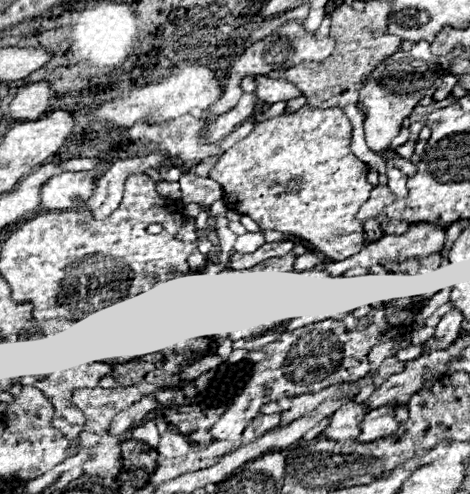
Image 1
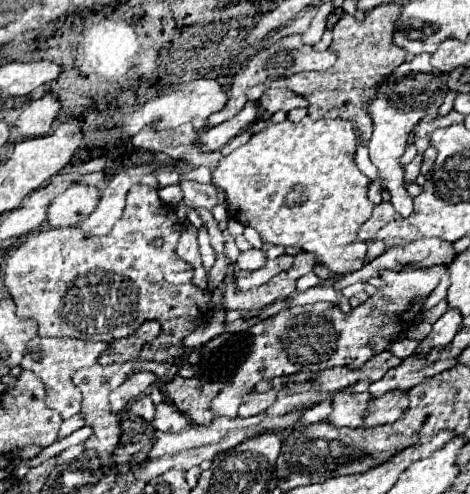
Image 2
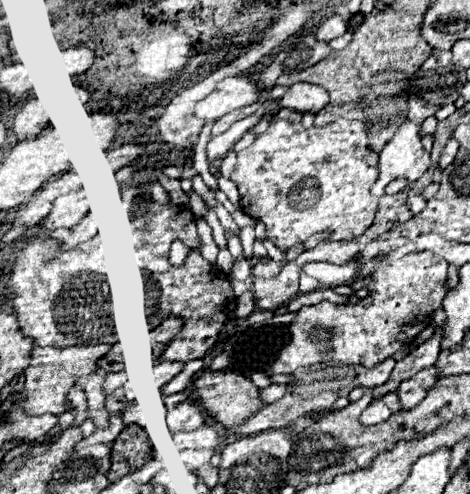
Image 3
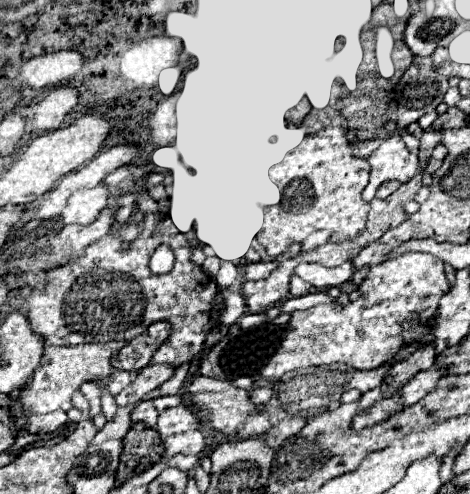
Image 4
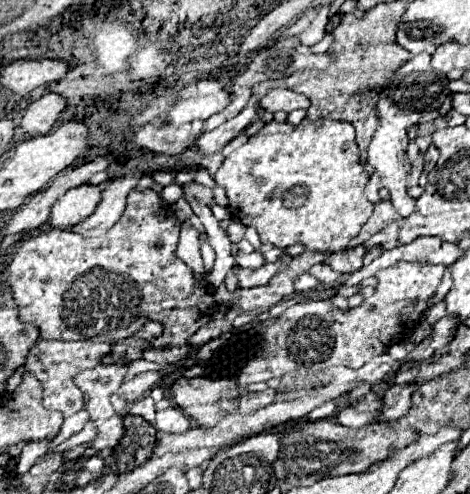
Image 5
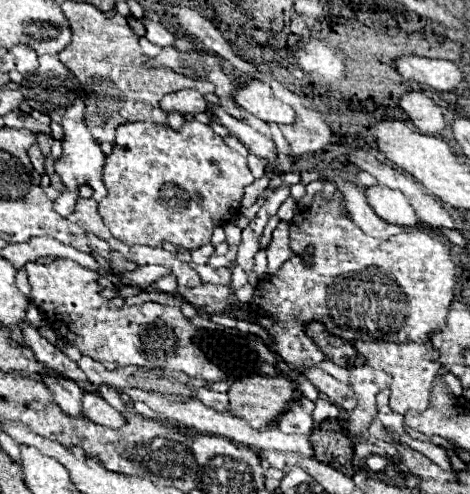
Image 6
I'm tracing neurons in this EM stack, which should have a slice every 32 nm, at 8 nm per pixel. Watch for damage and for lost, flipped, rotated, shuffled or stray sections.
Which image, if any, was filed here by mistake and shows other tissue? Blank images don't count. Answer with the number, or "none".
none

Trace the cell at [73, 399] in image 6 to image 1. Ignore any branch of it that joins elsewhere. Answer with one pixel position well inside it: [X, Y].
[380, 423]

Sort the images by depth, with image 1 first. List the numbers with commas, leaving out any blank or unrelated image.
1, 2, 5, 6, 3, 4

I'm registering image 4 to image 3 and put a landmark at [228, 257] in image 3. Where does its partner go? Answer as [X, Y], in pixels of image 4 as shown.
[215, 262]

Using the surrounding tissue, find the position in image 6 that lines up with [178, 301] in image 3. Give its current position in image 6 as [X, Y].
[307, 306]

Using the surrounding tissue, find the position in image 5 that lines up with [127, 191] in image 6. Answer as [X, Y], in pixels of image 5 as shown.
[342, 191]

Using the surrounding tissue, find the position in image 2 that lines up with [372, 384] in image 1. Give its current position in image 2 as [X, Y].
[370, 374]

